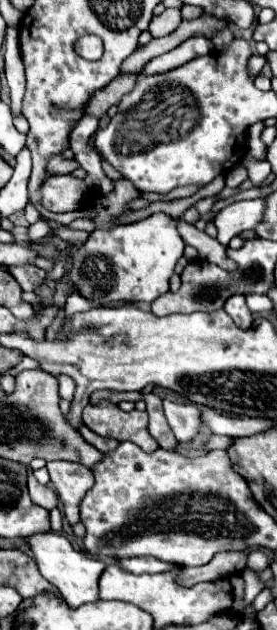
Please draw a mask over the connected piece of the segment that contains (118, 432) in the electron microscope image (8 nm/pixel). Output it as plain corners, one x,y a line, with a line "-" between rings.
100,403
100,405
88,405
88,411
84,413
88,419
86,425
90,431
94,431
100,437
112,437
116,441
132,441
142,451
150,453
158,449
158,443
148,433
148,413
146,411
120,411
112,403

